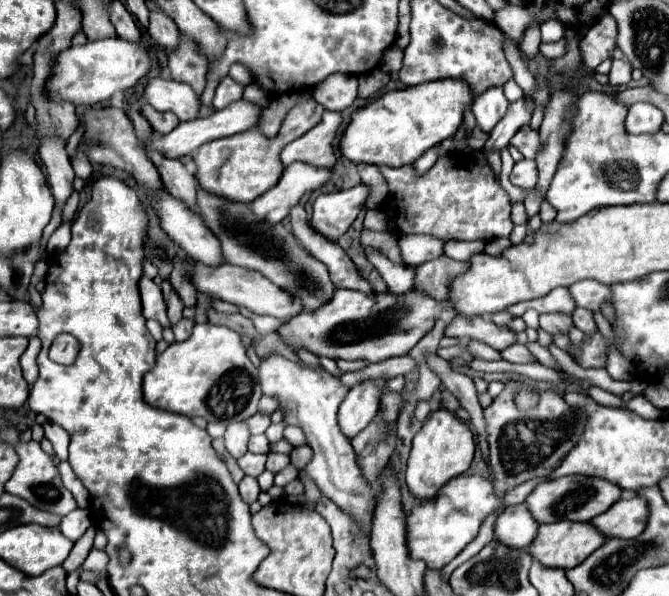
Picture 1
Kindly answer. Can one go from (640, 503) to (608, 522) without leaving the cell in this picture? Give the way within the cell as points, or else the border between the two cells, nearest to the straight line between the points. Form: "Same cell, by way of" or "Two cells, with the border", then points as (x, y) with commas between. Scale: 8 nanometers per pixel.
Same cell, by way of (622, 510)

